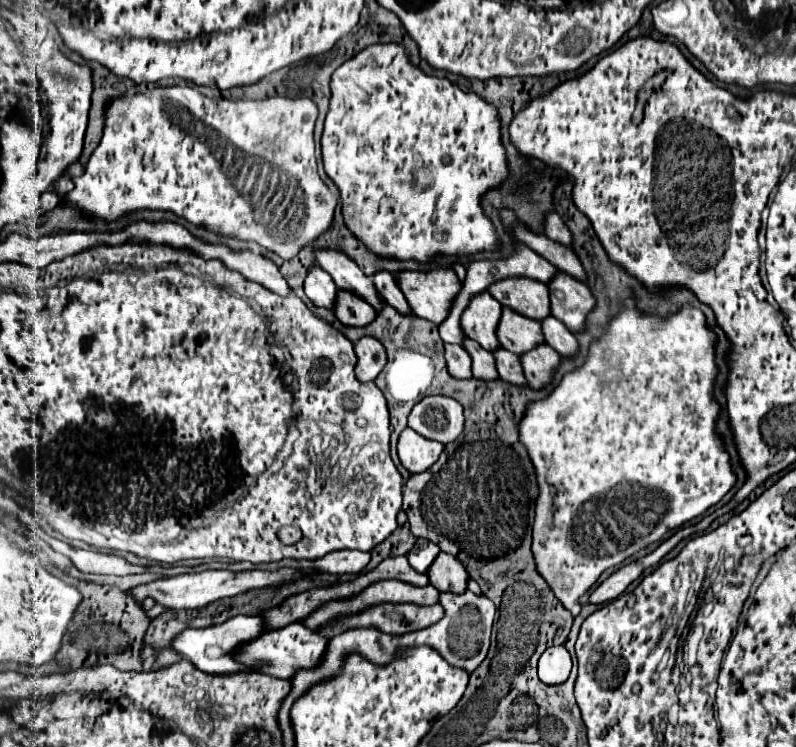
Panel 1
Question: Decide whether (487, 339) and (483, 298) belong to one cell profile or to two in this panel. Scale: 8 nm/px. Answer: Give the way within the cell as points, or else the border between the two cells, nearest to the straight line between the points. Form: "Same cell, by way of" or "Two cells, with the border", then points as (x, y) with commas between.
Same cell, by way of (488, 338)

